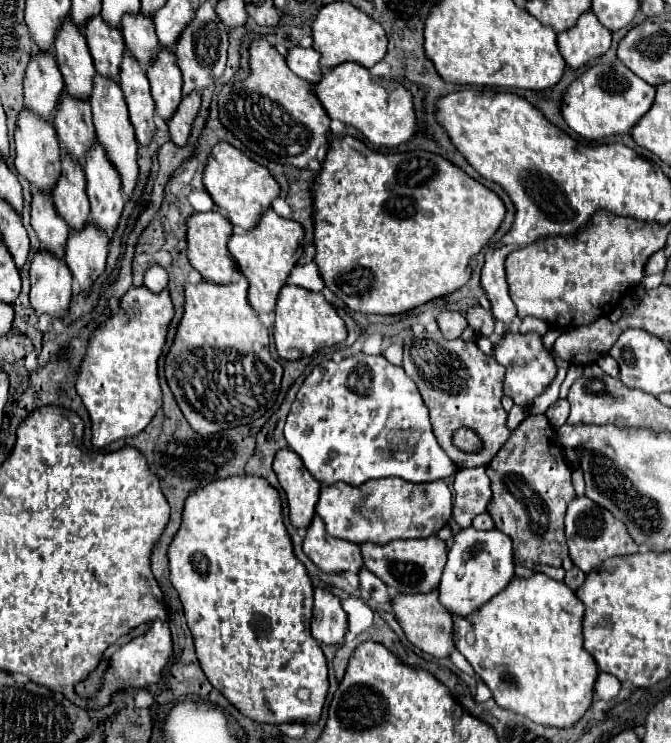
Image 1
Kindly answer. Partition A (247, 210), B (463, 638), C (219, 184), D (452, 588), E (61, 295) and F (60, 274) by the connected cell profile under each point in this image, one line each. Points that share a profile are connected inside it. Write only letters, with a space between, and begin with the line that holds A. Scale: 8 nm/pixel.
A C
B
D
E F

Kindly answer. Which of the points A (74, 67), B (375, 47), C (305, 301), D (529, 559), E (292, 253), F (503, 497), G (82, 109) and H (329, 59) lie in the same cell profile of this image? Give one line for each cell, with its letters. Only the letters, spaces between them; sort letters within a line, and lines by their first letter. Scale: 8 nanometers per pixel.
A
B H
C
D F
E
G

